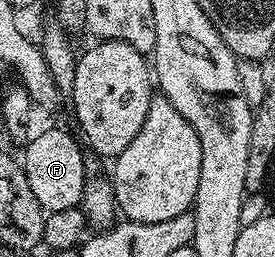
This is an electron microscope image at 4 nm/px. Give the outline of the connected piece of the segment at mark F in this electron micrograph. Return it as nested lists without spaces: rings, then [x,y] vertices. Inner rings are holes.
[[[46,130],[43,134],[37,134],[35,133],[24,146],[24,169],[33,195],[39,200],[43,210],[51,214],[78,206],[82,200],[86,179],[84,150],[79,139],[74,139],[66,130]]]

